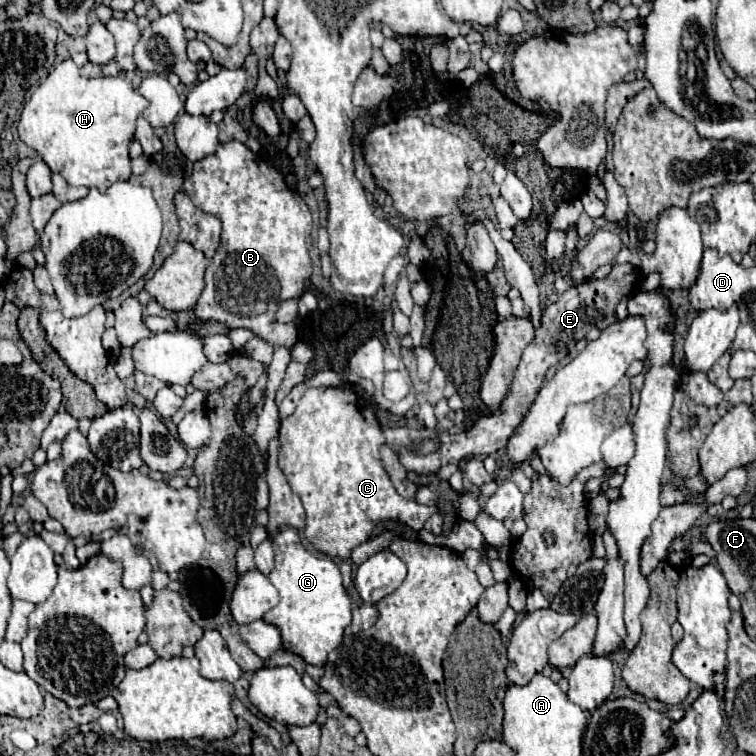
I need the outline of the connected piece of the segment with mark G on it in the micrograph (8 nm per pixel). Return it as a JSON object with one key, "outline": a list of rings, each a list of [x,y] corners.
{"outline":[[[282,529],[282,531],[278,531],[278,535],[272,537],[272,549],[274,549],[276,567],[270,573],[270,583],[278,589],[280,603],[264,615],[264,621],[280,627],[282,639],[284,639],[288,651],[300,655],[306,663],[322,667],[326,663],[328,653],[334,651],[342,643],[344,629],[352,623],[352,597],[346,591],[346,587],[342,585],[340,569],[332,561],[332,557],[328,557],[324,553],[308,551],[302,545],[302,539],[300,539],[296,529]]]}

